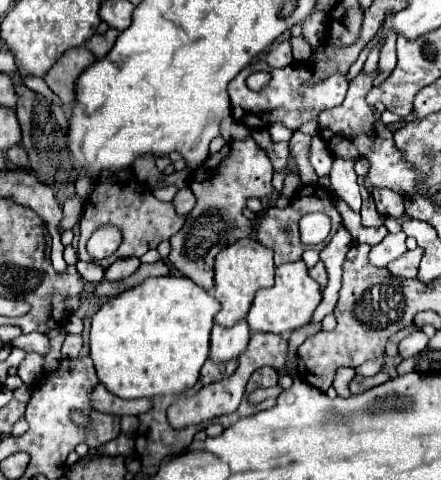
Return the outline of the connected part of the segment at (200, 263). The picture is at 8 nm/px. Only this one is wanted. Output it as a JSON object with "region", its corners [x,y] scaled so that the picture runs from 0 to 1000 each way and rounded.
{"region":[[[571,283],[553,292],[522,292],[490,321],[476,321],[458,346],[449,346],[426,379],[426,392],[444,404],[449,421],[422,450],[422,471],[413,471],[390,496],[390,525],[381,533],[385,550],[440,583],[463,604],[485,604],[485,542],[512,513],[562,496],[576,479],[571,463],[549,446],[562,413],[599,413],[621,404],[617,388],[617,342],[603,317],[576,296]]]}

